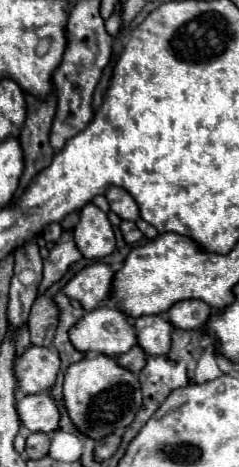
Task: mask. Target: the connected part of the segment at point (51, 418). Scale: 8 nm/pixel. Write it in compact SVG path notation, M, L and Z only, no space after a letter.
M39 392L17 400L17 416L23 428L29 432L53 432L59 424L59 410L49 392Z

